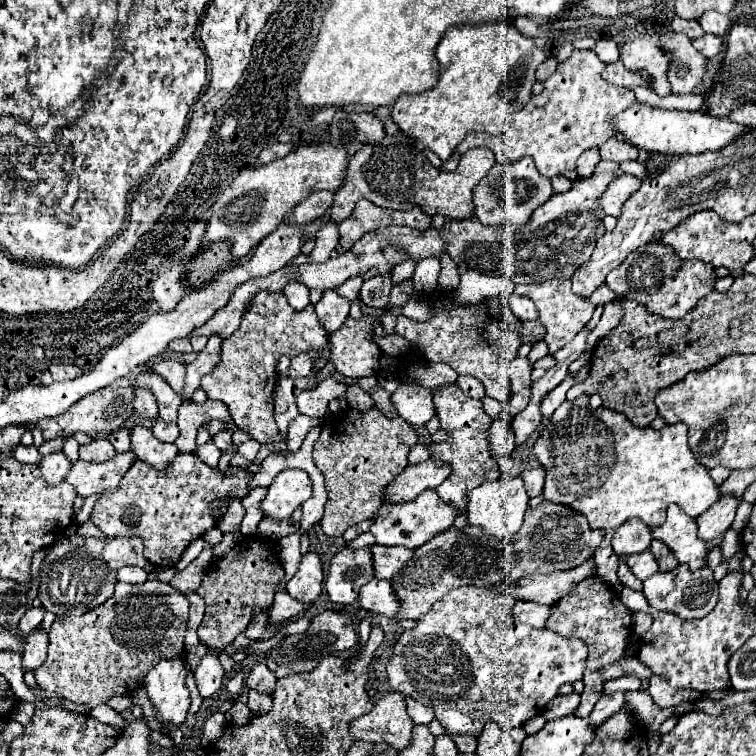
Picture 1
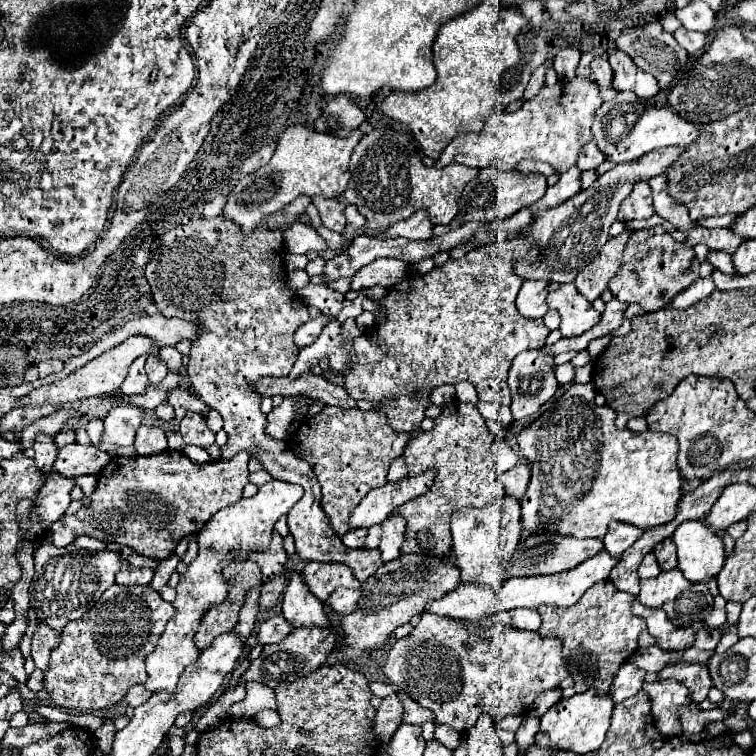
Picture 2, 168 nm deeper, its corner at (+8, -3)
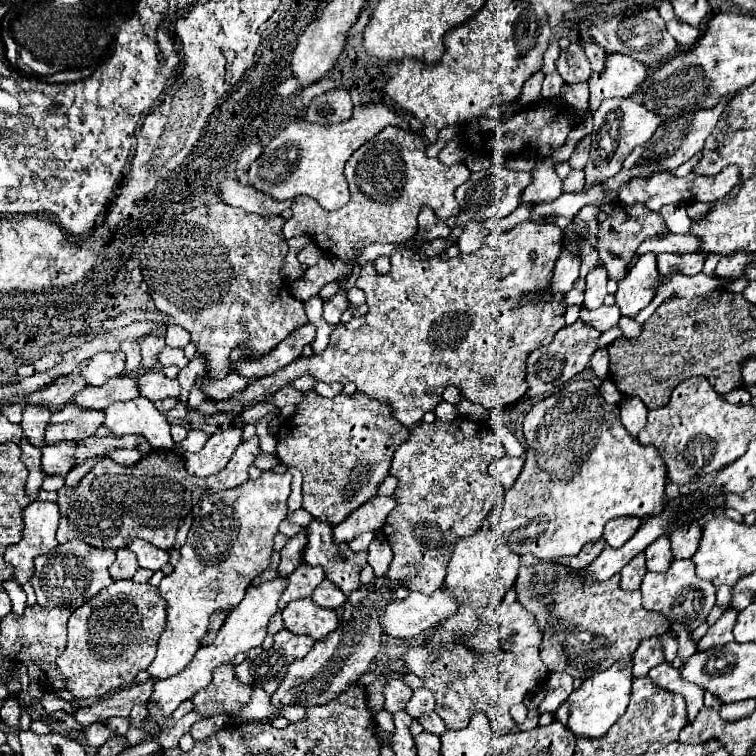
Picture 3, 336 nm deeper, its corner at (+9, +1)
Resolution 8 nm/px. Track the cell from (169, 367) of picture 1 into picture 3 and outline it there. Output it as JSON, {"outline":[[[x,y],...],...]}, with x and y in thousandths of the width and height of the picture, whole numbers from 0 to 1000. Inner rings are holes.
{"outline":[[[196,443],[188,448],[188,485],[190,488],[206,488],[209,485],[209,467],[217,462],[217,446],[214,443]]]}

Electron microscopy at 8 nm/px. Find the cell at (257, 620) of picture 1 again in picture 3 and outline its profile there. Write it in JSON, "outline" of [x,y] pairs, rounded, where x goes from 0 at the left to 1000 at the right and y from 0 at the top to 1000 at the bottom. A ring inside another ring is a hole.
{"outline":[[[397,702],[397,708],[381,713],[376,726],[370,729],[370,747],[368,747],[370,763],[381,763],[399,745],[399,718],[405,718],[405,710]]]}

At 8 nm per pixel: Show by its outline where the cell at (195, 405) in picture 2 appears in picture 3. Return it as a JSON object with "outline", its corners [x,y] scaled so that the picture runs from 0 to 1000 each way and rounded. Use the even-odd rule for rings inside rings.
{"outline":[[[193,491],[183,499],[185,520],[198,530],[212,530],[217,525],[238,525],[235,501],[222,501],[214,491]]]}

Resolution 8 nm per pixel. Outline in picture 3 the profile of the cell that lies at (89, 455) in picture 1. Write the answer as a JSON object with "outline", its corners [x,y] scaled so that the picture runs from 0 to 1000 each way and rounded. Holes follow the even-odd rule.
{"outline":[[[79,583],[71,589],[56,591],[56,620],[63,628],[90,628],[95,623],[98,604],[101,604],[101,586]]]}

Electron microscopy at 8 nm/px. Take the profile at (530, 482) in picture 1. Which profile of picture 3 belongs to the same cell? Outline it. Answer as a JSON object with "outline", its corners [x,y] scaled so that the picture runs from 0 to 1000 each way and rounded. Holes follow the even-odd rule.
{"outline":[[[664,604],[648,615],[648,628],[664,639],[667,647],[675,647],[685,634],[693,615],[693,604]]]}

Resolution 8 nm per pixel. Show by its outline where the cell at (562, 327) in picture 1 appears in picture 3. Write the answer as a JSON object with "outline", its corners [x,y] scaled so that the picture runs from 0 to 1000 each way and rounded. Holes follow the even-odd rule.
{"outline":[[[775,403],[767,406],[767,425],[772,425],[775,430],[783,430],[791,438],[804,438],[807,433],[812,433],[820,422],[820,411],[817,403],[810,406],[791,406],[791,409],[778,409]]]}

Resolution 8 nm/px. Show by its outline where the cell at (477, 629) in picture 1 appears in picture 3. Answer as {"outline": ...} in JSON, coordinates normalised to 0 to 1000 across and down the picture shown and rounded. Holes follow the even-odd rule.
{"outline":[[[556,851],[540,858],[534,880],[561,901],[563,911],[574,917],[574,940],[587,951],[593,964],[614,964],[632,940],[640,940],[648,954],[669,946],[677,933],[690,930],[696,919],[712,911],[728,890],[714,872],[712,856],[698,856],[688,864],[667,858],[659,858],[656,864],[635,864],[616,853],[611,856],[611,851],[603,851],[598,858],[587,858],[579,872],[566,851]]]}

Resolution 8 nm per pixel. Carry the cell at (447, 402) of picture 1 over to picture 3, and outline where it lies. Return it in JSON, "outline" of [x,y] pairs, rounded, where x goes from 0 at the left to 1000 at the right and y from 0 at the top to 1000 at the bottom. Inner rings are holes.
{"outline":[[[577,554],[571,562],[553,560],[542,567],[540,583],[534,583],[519,604],[516,626],[526,631],[526,647],[521,649],[526,668],[513,679],[505,697],[505,705],[521,731],[521,739],[511,758],[516,766],[534,769],[542,782],[558,782],[566,787],[585,776],[603,716],[608,710],[624,708],[646,684],[648,673],[659,663],[667,663],[664,642],[646,626],[646,615],[661,604],[667,604],[667,591],[661,581],[648,567],[638,567],[632,560],[627,562],[619,554],[603,554],[598,560]]]}

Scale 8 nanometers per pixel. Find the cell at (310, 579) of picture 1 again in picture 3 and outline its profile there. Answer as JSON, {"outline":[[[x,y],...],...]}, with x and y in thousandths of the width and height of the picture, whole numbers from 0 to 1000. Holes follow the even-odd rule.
{"outline":[[[410,790],[384,795],[373,806],[373,819],[381,835],[394,840],[410,840],[418,848],[429,845],[437,835],[447,829],[447,816],[442,808],[421,803]]]}

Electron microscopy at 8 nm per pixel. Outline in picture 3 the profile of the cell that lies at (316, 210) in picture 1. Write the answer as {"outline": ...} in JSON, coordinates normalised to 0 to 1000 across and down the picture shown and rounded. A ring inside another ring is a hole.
{"outline":[[[299,237],[291,245],[291,258],[296,269],[317,274],[328,282],[339,282],[344,287],[357,287],[357,284],[370,284],[376,276],[384,276],[389,271],[389,263],[384,266],[360,266],[354,258],[347,258],[344,253],[336,253],[336,247],[328,247],[317,239]]]}

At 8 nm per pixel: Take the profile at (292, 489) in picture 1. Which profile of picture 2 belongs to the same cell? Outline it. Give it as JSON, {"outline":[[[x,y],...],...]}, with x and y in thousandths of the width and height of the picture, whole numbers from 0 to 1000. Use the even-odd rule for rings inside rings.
{"outline":[[[356,636],[348,644],[343,644],[343,652],[329,660],[319,660],[292,676],[287,676],[271,697],[261,705],[261,721],[263,734],[261,739],[247,750],[242,761],[237,761],[237,771],[231,776],[234,790],[229,795],[231,800],[231,816],[221,824],[218,837],[213,840],[208,856],[202,864],[194,866],[194,903],[192,909],[197,914],[224,914],[229,917],[234,909],[234,901],[247,880],[258,877],[263,869],[263,858],[255,851],[255,843],[263,832],[263,824],[276,803],[292,800],[295,792],[303,784],[303,771],[295,766],[295,750],[303,745],[324,742],[329,731],[337,729],[353,729],[358,718],[358,705],[366,692],[366,687],[401,657],[401,647],[396,642],[380,639],[380,636]]]}

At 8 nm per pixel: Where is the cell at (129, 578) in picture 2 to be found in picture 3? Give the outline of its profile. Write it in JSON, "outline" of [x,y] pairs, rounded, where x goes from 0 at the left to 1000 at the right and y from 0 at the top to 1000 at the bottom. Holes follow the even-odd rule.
{"outline":[[[156,726],[153,729],[153,742],[146,747],[146,761],[151,769],[156,766],[175,766],[177,758],[183,755],[183,742],[180,734],[172,726]]]}

